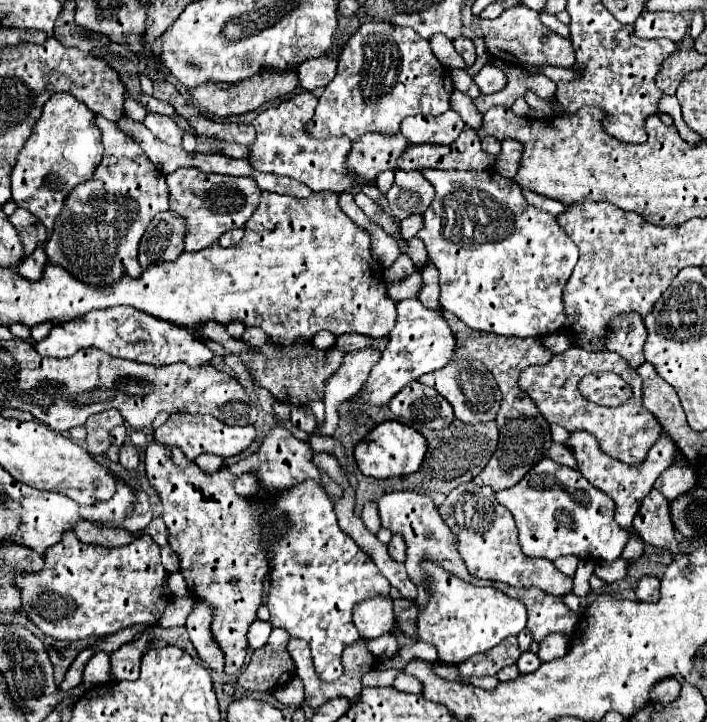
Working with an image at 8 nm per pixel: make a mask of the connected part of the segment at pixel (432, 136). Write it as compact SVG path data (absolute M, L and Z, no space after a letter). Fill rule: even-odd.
M447 110L441 116L408 116L402 121L400 131L405 140L410 145L425 144L425 142L433 142L433 144L451 144L463 130L463 122L459 118L459 114L455 114L453 110Z

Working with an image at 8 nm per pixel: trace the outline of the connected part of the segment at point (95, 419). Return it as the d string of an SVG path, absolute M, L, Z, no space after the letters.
M105 410L105 412L99 412L95 416L91 416L87 420L87 450L91 454L105 454L105 450L111 446L111 442L105 442L105 438L109 436L111 428L123 424L125 418L121 416L119 410Z

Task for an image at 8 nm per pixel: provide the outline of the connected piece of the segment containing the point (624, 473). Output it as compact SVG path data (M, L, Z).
M575 430L575 432L571 432L571 436L569 436L569 440L567 440L567 446L569 446L569 450L573 452L573 456L575 456L575 460L577 460L579 472L581 472L595 488L599 488L601 492L605 492L607 496L611 496L611 498L615 500L615 506L617 506L617 508L615 508L615 522L629 532L629 542L627 542L627 546L625 546L625 550L623 550L623 554L621 554L621 558L627 560L627 562L639 560L641 554L643 554L643 540L635 534L635 530L631 528L631 522L633 522L633 518L635 518L635 514L637 514L637 510L639 510L641 500L645 498L645 494L653 488L653 484L655 484L655 480L661 476L661 472L663 472L665 468L669 468L671 458L675 456L675 444L673 444L669 438L663 438L663 436L661 436L661 438L651 446L647 458L645 458L641 464L629 464L629 466L627 466L625 462L621 462L621 460L615 460L615 458L607 456L607 454L599 448L595 436L591 436L587 430Z

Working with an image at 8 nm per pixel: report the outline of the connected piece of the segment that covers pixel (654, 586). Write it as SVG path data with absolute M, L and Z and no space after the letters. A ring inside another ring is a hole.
M643 576L635 588L635 594L641 602L657 602L659 600L659 580L655 576Z

